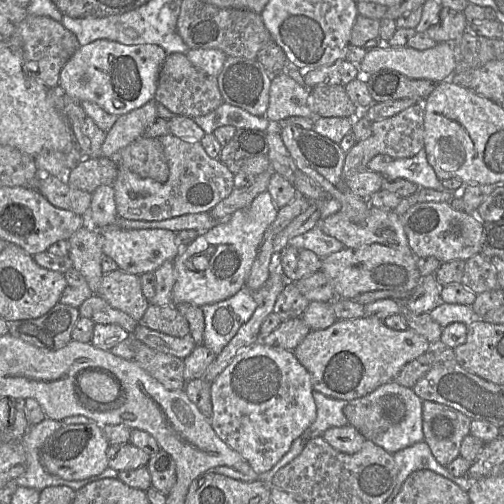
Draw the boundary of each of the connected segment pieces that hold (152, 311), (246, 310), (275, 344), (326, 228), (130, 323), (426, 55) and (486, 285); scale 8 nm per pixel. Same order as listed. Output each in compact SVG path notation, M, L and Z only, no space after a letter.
M150 304L140 324L173 337L183 338L190 334L187 319L175 305L156 306Z
M244 286L232 297L220 302L204 305L201 308L205 320L203 345L211 349L216 355L219 355L237 334L240 327L252 317L257 308L257 302L254 292Z
M297 317L282 321L275 330L262 337L260 341L272 348L294 351L310 331L303 319Z
M371 207L364 224L350 222L341 212L320 218L317 226L327 235L339 240L346 248L358 248L378 243L404 256L413 256L401 217L392 210Z
M93 294L79 307L81 317L93 321L95 324L117 324L133 335L139 322L125 312L115 309L100 295Z
M438 42L436 46L426 50L416 50L408 46L392 47L384 44L368 49L358 66L361 75L391 69L411 79L429 79L439 83L448 80L455 72L453 44Z
M481 253L466 260L461 284L475 294L500 289L495 268Z

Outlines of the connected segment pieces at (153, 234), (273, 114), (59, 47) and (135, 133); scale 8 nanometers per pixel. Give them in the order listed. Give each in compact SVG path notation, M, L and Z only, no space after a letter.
M115 223L100 230L100 233L104 255L113 259L119 270L129 274L142 275L155 272L164 262L177 258L182 251L177 233L166 229L128 230Z
M282 72L272 76L265 117L271 123L279 123L292 116L315 118L309 107L309 89Z
M31 16L14 24L22 43L24 71L48 89L59 89L60 72L80 47L74 33L60 22L46 16Z
M155 101L118 117L106 135L100 157L115 158L122 149L143 137L157 118Z

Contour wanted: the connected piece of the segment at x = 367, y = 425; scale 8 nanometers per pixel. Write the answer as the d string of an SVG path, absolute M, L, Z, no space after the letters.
M395 395L384 396L370 405L351 406L344 409L350 425L355 427L366 440L373 440L405 416L406 407Z

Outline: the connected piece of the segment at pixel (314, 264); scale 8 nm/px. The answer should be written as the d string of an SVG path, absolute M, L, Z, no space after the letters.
M287 246L280 254L280 270L289 282L296 282L320 270L322 259L307 249Z

